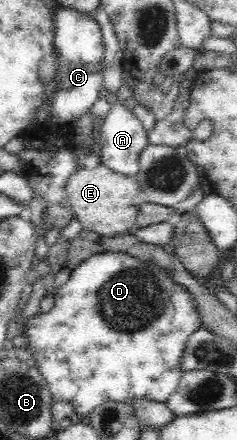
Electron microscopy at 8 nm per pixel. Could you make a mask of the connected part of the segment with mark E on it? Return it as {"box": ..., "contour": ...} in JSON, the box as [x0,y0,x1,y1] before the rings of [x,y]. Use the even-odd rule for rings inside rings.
{"box":[66,164,145,237],"contour":[[[103,164],[93,169],[80,168],[67,180],[66,202],[82,229],[90,229],[107,237],[133,232],[139,207],[145,203],[134,176],[121,175]]]}

